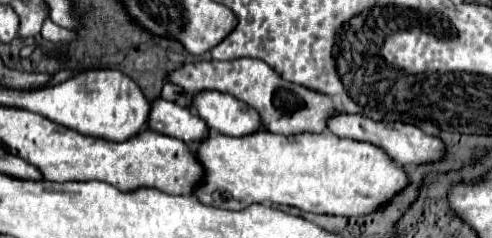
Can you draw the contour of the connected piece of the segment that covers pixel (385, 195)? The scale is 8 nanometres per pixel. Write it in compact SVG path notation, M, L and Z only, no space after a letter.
M259 131L247 137L227 137L217 133L197 143L195 153L205 167L205 181L195 191L195 197L205 205L231 211L245 209L247 205L253 203L271 203L271 205L297 207L307 213L361 217L387 207L393 201L393 197L399 195L409 185L405 169L395 165L393 159L381 147L343 139L329 131L319 135L301 133L299 137L283 137L269 131Z

